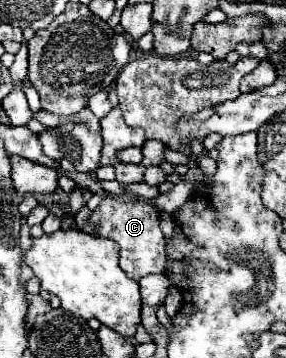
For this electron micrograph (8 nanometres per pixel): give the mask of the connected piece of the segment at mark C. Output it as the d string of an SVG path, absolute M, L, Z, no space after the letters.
M107 195L101 205L91 213L89 221L85 223L83 231L111 239L119 245L119 267L127 273L129 279L139 281L149 273L165 273L167 269L167 243L159 229L159 211L153 203L145 201L121 201Z

